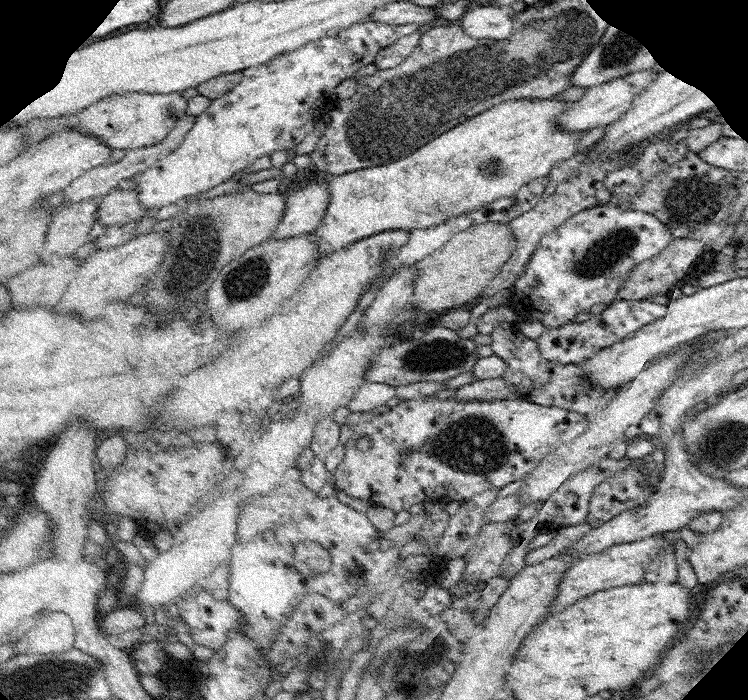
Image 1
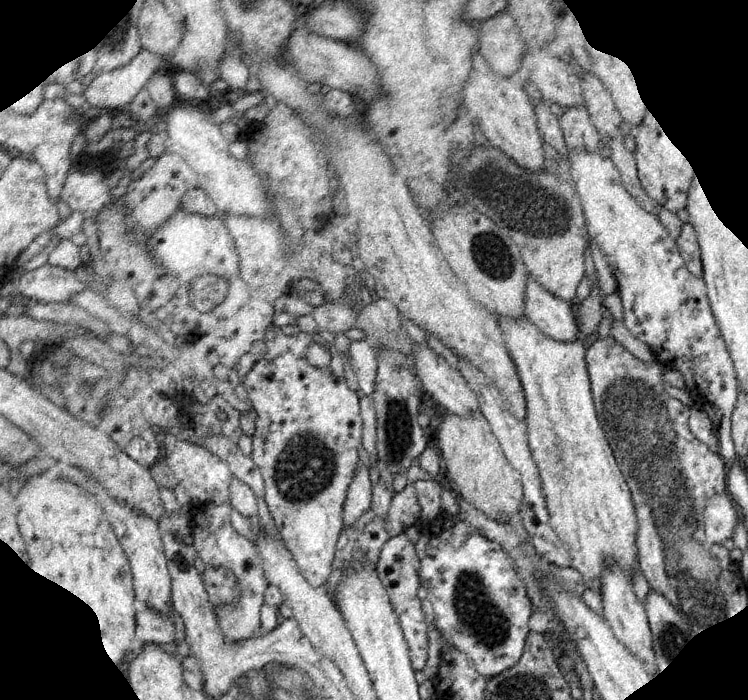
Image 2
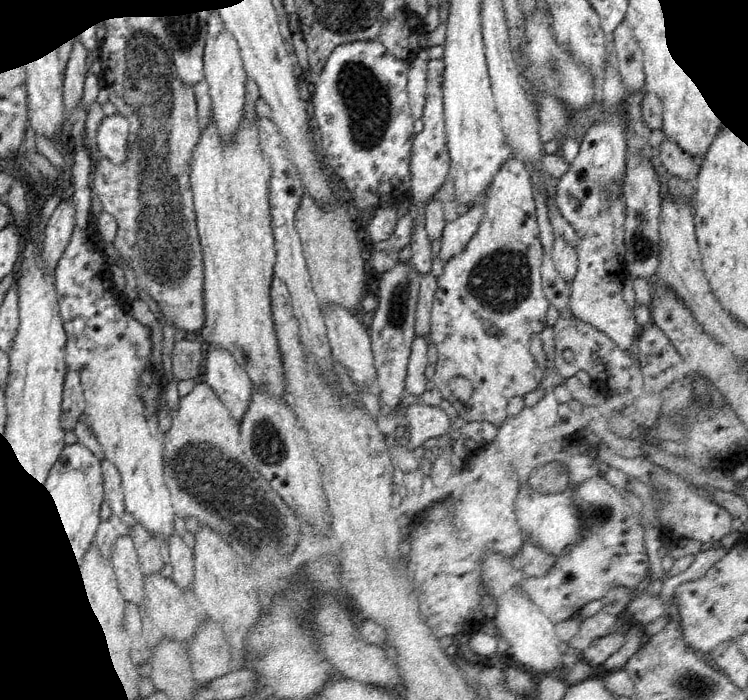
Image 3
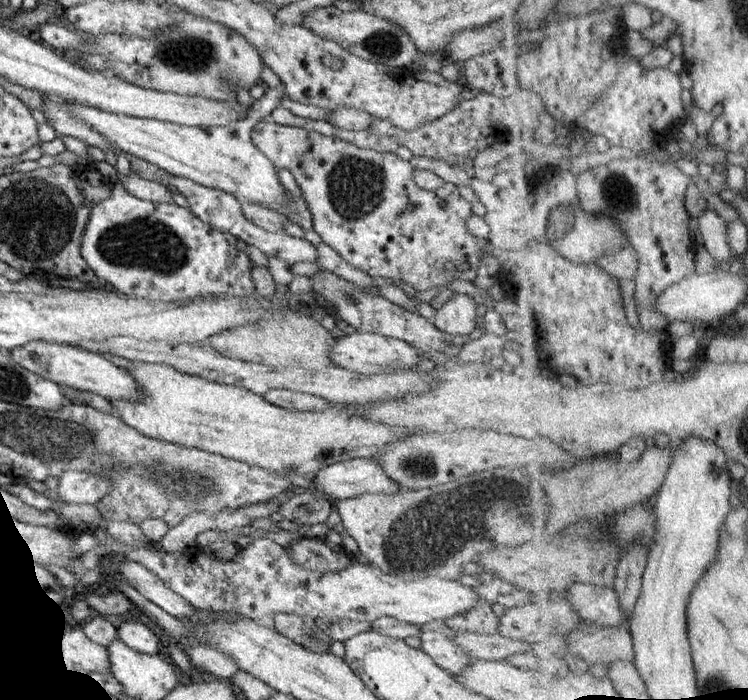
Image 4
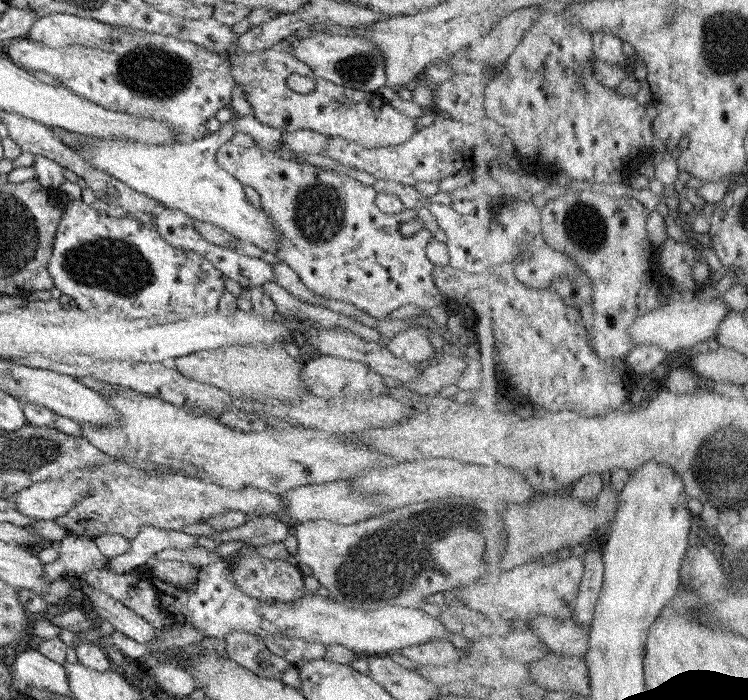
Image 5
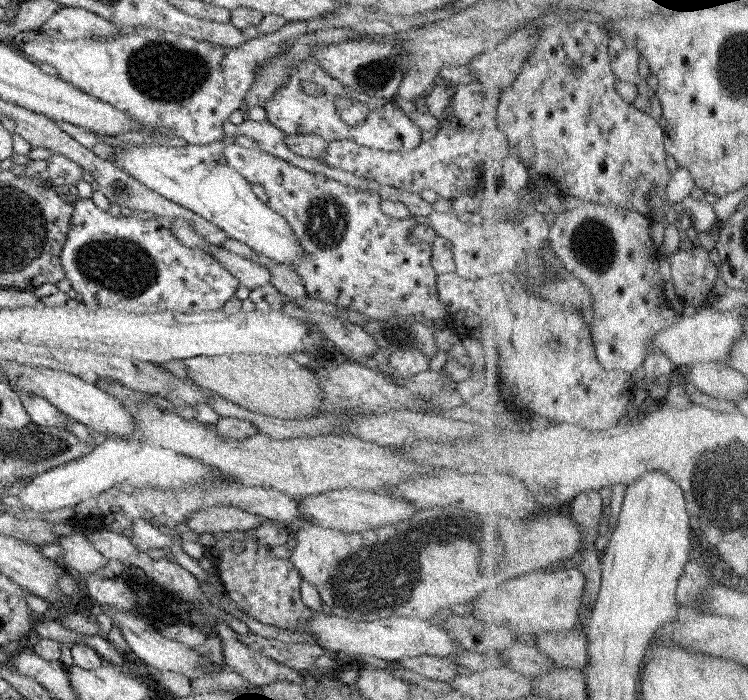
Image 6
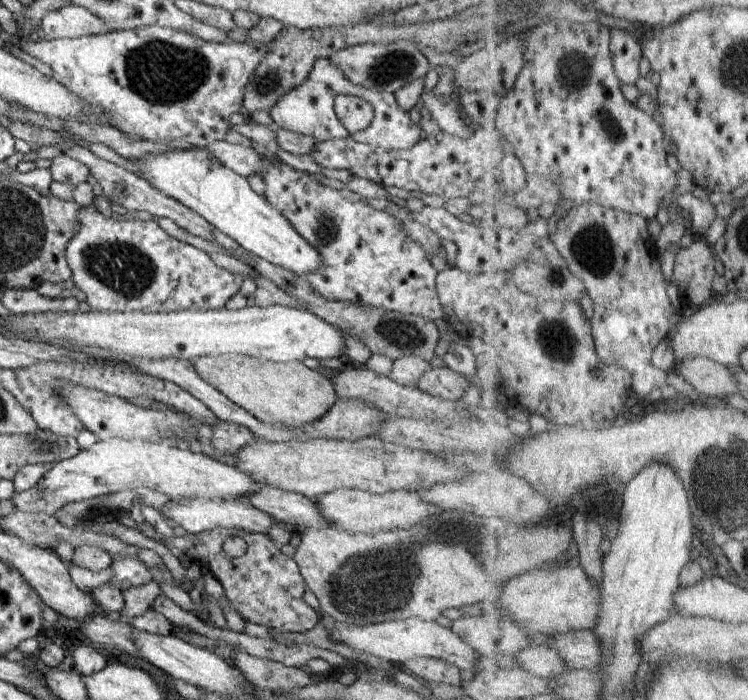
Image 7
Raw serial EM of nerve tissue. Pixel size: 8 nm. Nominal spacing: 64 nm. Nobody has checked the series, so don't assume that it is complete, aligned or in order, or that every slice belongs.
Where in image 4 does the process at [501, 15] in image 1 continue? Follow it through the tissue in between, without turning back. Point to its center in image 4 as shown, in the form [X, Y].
[74, 487]

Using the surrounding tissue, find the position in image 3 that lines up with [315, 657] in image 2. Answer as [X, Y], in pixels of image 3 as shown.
[535, 96]

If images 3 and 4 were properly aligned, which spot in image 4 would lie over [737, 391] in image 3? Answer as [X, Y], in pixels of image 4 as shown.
[551, 14]

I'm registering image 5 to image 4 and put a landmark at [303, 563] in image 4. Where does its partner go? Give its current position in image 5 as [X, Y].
[257, 586]

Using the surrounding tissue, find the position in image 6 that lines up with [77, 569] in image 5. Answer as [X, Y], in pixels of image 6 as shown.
[73, 566]

